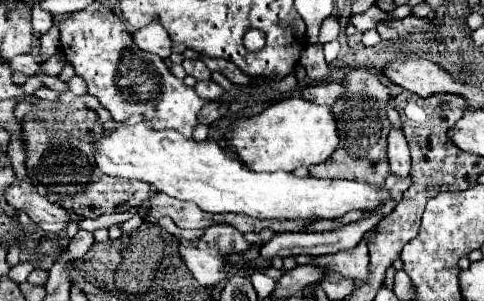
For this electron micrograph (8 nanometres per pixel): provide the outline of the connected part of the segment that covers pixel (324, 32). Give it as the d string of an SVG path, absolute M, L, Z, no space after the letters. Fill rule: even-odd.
M329 17L325 21L325 29L321 29L321 33L319 33L319 43L335 41L337 35L339 35L339 21L335 17Z

